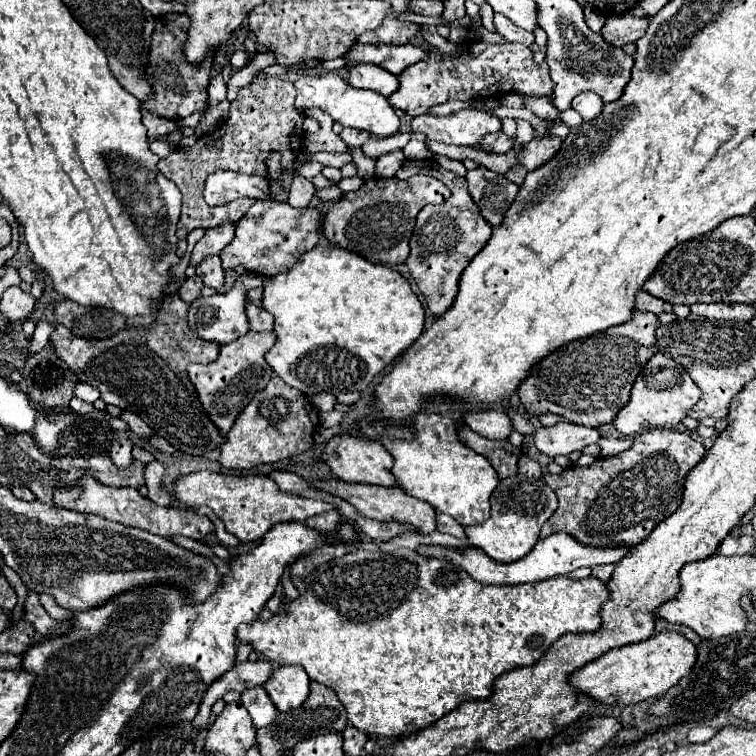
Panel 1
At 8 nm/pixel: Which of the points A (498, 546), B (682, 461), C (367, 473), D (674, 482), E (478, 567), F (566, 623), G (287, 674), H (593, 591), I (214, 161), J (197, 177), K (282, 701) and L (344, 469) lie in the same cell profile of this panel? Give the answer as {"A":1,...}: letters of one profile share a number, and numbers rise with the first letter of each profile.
{"A":1,"B":2,"C":3,"D":2,"E":4,"F":5,"G":6,"H":5,"I":7,"J":7,"K":6,"L":3}

